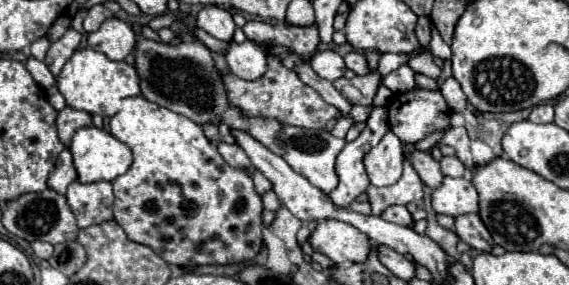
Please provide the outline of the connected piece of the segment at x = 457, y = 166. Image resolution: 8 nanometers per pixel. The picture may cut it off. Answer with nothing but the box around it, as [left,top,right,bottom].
[439,156,465,178]

